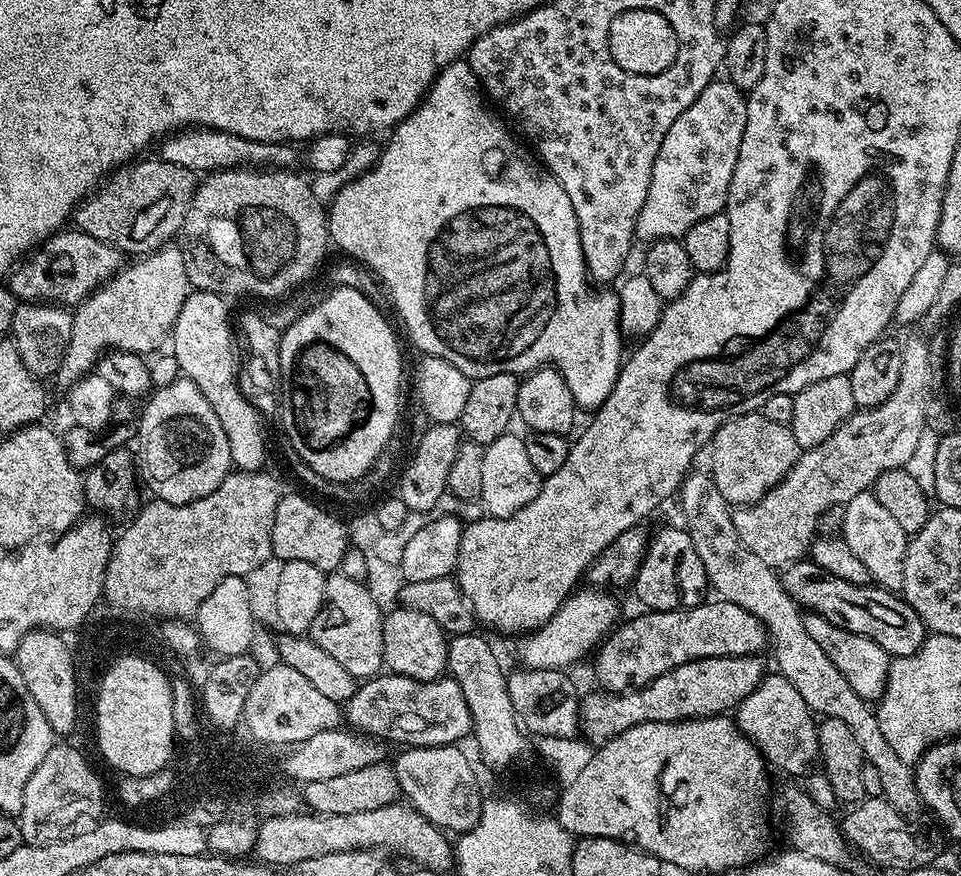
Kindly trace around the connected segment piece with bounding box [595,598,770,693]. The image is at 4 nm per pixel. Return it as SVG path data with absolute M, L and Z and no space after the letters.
M719 598L713 601L673 612L644 610L641 616L613 627L595 653L597 685L605 692L631 692L691 660L763 653L764 644L766 648L770 640L764 624L734 602Z

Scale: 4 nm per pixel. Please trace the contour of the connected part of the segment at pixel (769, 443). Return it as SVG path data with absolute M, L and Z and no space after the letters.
M761 412L734 416L712 435L712 480L732 506L751 506L787 476L800 458L802 449L787 424L770 422Z

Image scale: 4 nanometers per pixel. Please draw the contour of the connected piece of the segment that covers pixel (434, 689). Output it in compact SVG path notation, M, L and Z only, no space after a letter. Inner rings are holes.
M377 674L365 679L342 706L349 729L381 742L393 740L399 746L433 748L443 744L459 745L472 731L470 706L462 698L458 682L451 678L415 680L405 676Z

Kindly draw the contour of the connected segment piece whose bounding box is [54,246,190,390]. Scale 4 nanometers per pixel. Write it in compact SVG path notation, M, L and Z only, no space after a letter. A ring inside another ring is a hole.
M165 246L156 252L133 259L112 279L106 281L102 288L96 289L91 296L86 297L72 312L70 346L66 346L66 358L62 358L62 366L56 371L54 377L55 383L61 384L61 389L69 389L82 377L89 375L106 352L115 350L149 354L148 352L156 352L163 344L165 347L169 343L172 327L178 322L178 314L190 291L185 253L181 249L179 252L172 247L176 246Z

